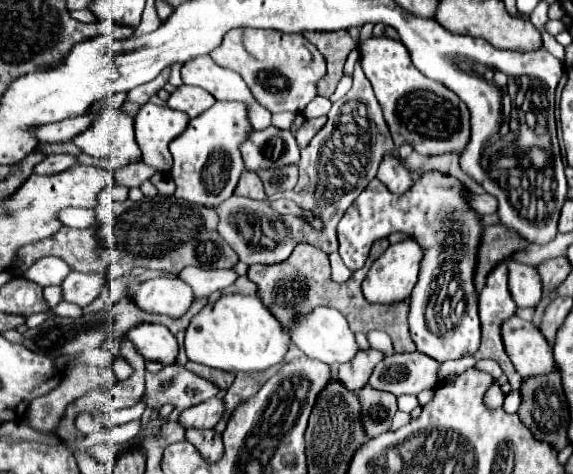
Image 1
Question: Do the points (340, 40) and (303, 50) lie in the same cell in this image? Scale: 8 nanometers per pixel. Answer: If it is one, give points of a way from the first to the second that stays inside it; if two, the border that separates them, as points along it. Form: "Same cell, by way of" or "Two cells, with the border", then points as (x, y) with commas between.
Two cells, with the border (304, 34), (304, 36), (313, 45), (315, 45), (315, 47), (317, 47), (319, 53), (323, 55), (326, 61), (325, 76), (317, 81), (317, 96)

